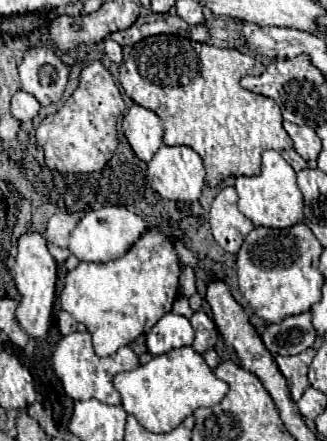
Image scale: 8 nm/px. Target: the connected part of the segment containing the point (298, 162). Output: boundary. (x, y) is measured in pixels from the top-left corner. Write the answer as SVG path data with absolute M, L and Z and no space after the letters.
M287 149L287 151L283 151L281 155L283 155L283 159L285 159L295 171L301 171L301 169L307 167L307 161L305 161L295 149Z

